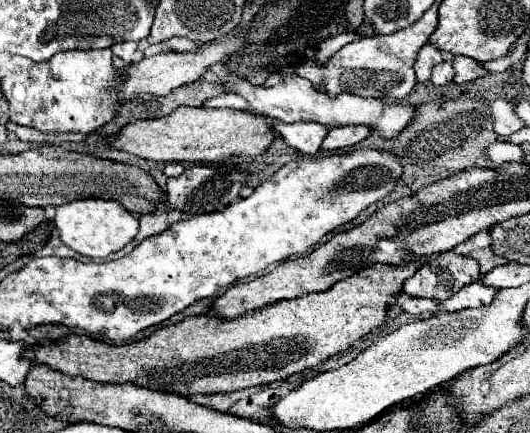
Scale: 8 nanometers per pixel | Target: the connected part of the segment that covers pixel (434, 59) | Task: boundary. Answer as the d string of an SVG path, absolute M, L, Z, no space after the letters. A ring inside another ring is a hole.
M425 45L419 53L417 53L417 61L415 61L415 77L417 81L429 81L429 75L431 75L431 69L441 63L443 57L441 57L441 51L435 49L433 45Z

